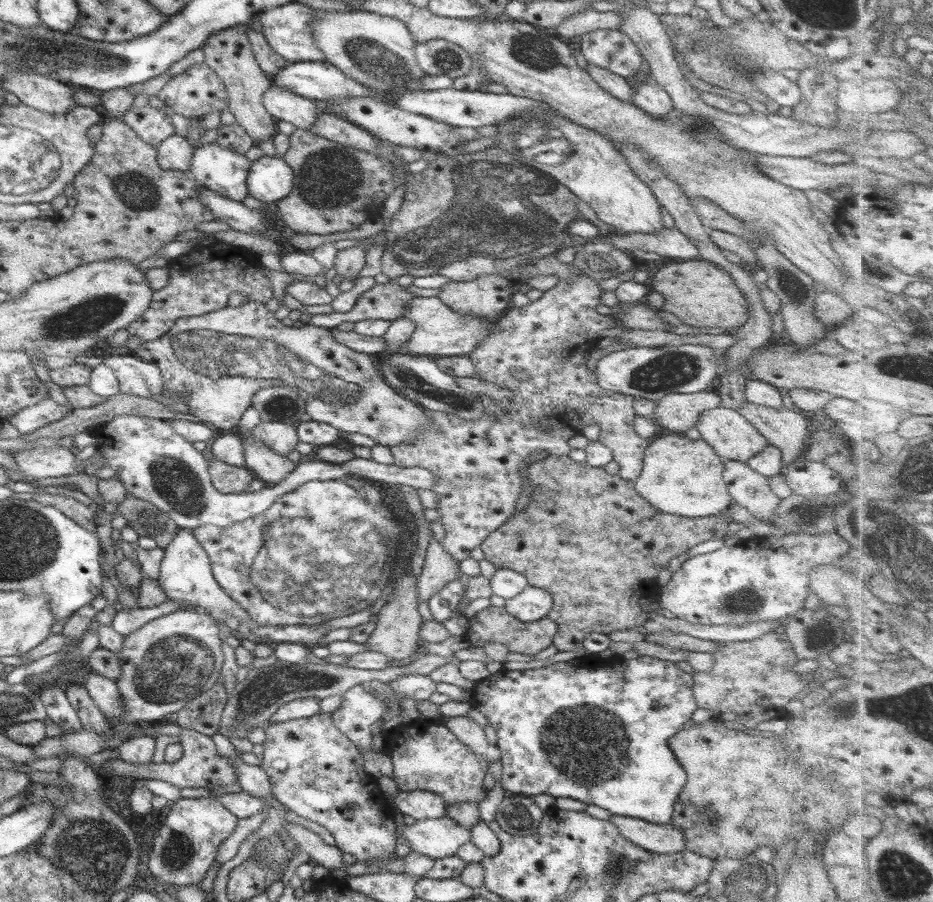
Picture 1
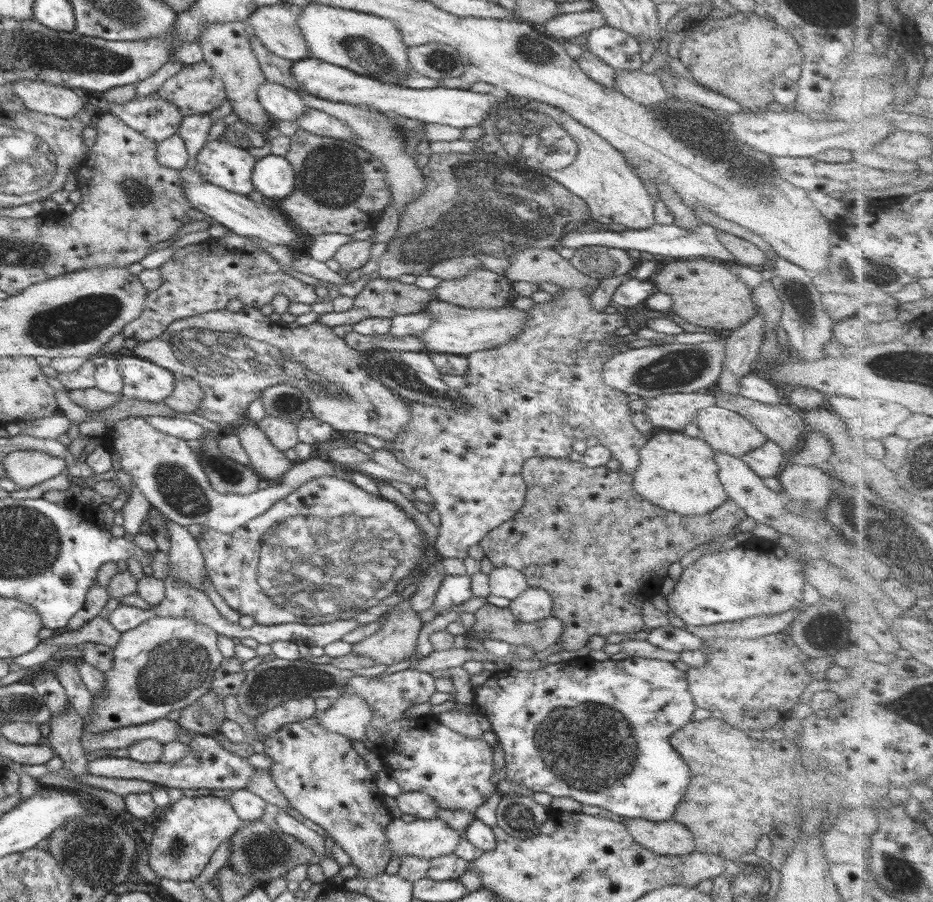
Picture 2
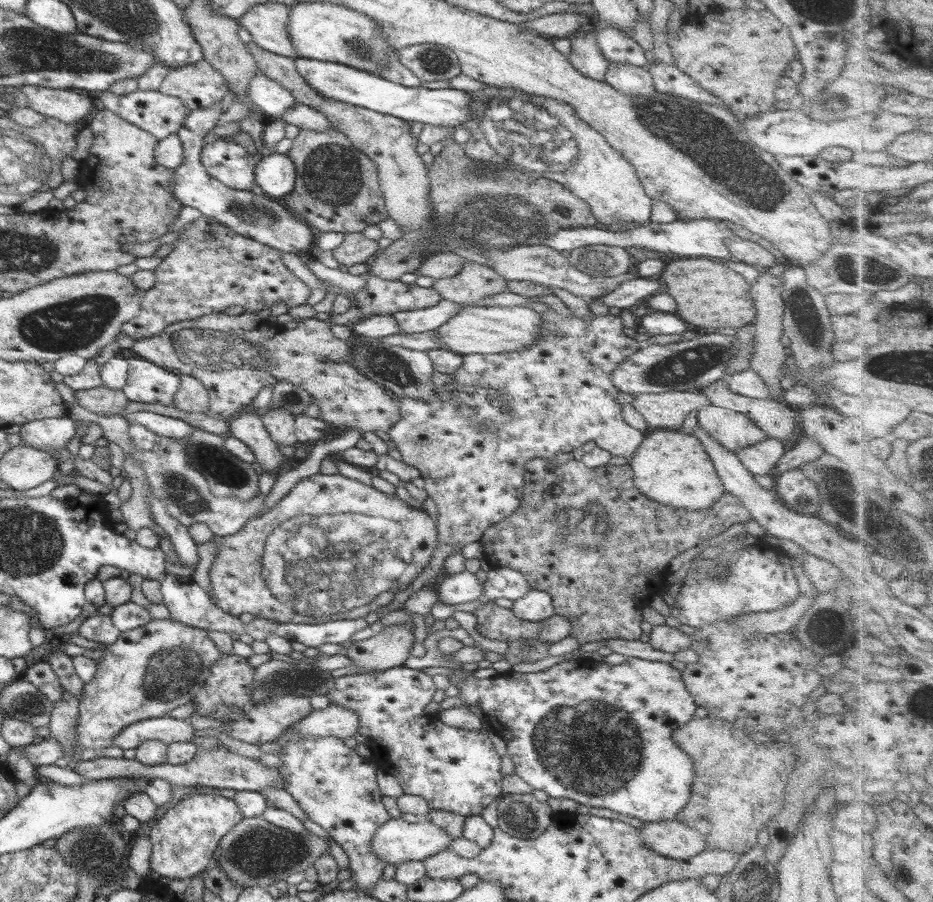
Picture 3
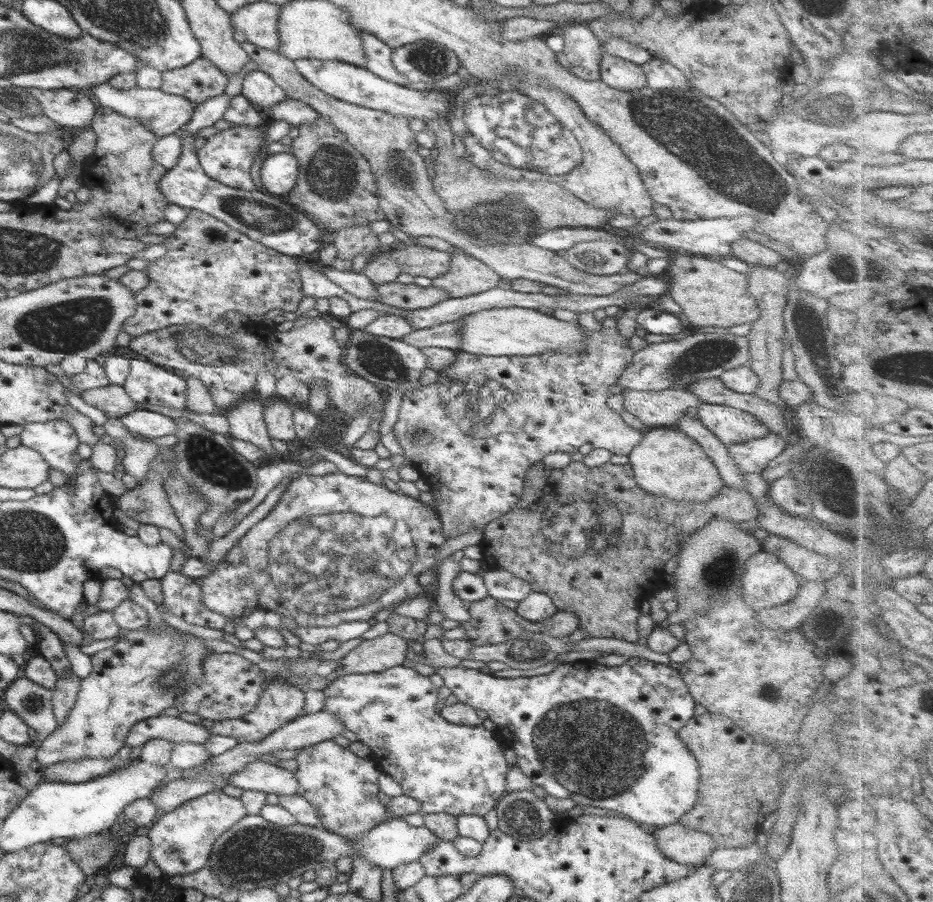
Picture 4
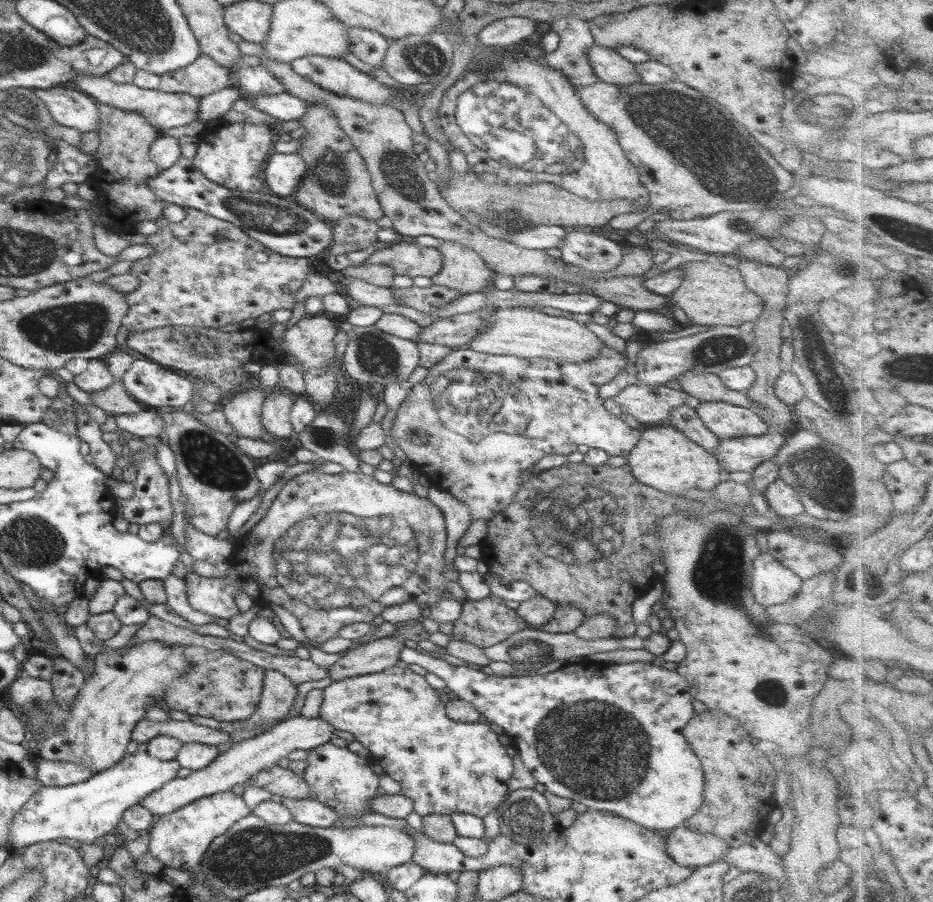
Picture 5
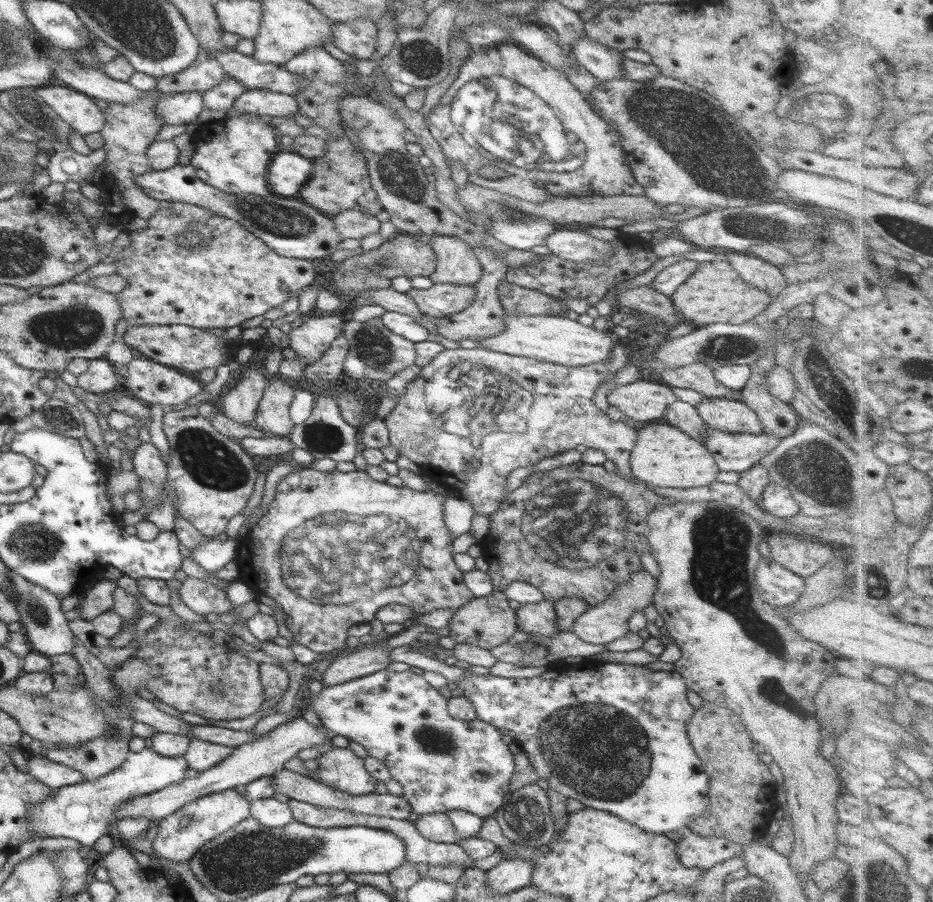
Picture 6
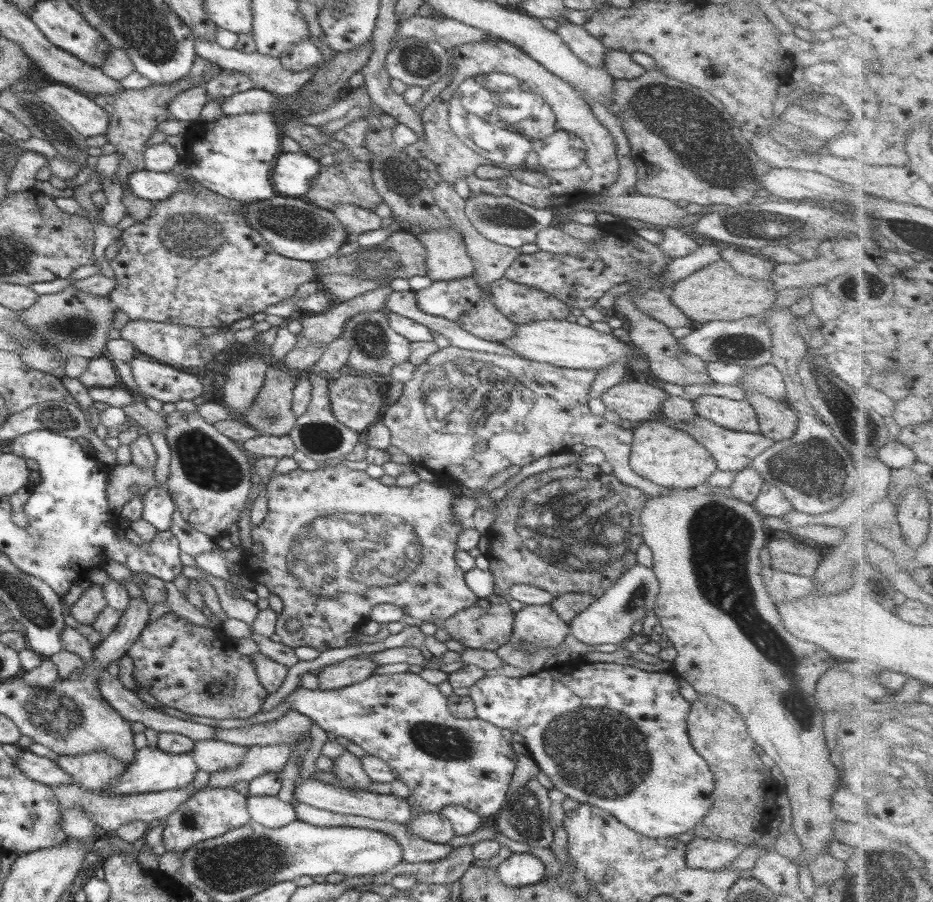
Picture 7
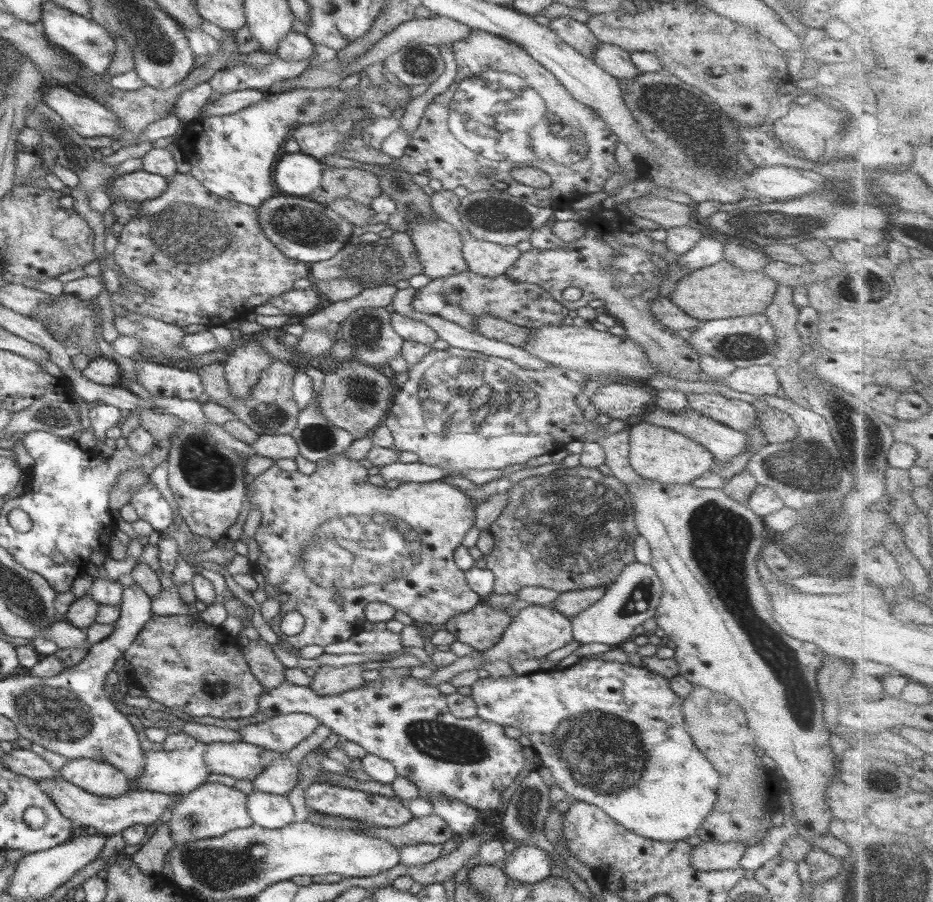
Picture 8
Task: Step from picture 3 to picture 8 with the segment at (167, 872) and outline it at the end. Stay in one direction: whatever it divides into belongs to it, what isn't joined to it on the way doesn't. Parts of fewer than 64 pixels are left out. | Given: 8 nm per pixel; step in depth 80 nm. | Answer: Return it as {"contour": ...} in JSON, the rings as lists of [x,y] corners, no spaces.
{"contour":[[[204,783],[192,792],[180,796],[171,810],[171,819],[167,822],[169,836],[174,845],[185,844],[199,839],[215,838],[229,830],[245,829],[252,821],[246,810],[246,796],[243,792],[228,788],[223,784]]]}

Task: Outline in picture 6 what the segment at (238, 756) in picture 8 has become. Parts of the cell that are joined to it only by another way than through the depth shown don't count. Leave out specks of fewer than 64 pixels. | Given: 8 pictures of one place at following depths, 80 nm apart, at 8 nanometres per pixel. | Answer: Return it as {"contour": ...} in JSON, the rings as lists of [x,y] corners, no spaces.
{"contour":[[[190,739],[187,750],[182,755],[187,761],[188,768],[203,772],[227,758],[233,752],[233,749],[230,746]]]}

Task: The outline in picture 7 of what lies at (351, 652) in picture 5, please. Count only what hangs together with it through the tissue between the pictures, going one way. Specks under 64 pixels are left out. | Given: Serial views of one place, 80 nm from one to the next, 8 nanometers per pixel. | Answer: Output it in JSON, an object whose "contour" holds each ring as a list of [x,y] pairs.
{"contour":[[[348,658],[336,663],[321,667],[314,672],[318,677],[318,688],[321,690],[335,690],[351,683],[361,682],[372,675],[376,668],[375,662],[370,658]]]}

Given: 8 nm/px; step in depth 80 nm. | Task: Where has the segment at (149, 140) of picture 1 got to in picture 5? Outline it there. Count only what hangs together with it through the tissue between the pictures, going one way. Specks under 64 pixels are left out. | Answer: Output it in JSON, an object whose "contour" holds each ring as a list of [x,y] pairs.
{"contour":[[[87,75],[77,77],[72,85],[85,93],[88,97],[93,97],[99,104],[111,106],[113,109],[125,110],[125,112],[133,112],[133,114],[141,114],[147,122],[154,126],[159,133],[162,134],[168,128],[176,126],[185,126],[197,117],[198,98],[183,93],[164,93],[159,90],[149,90],[139,88],[132,82],[119,84],[113,82],[105,75]]]}

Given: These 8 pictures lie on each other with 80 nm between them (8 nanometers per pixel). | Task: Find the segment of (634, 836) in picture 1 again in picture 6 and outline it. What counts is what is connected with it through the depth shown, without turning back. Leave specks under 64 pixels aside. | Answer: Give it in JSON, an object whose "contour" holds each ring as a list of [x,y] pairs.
{"contour":[[[687,830],[681,831],[681,839],[675,845],[675,854],[681,866],[697,868],[701,872],[715,864],[741,855],[744,846],[715,836],[699,836]]]}

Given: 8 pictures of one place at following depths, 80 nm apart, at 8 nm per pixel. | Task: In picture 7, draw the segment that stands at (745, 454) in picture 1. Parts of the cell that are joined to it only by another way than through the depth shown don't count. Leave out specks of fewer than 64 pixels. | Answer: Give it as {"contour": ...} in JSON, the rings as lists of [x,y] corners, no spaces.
{"contour":[[[699,396],[692,401],[695,415],[727,430],[758,432],[753,407],[745,400],[735,401],[719,396]]]}

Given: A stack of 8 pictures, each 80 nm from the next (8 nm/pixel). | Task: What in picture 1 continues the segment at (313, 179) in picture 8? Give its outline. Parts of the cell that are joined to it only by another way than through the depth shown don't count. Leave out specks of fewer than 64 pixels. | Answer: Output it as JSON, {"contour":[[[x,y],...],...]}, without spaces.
{"contour":[[[263,155],[251,163],[246,185],[248,194],[266,204],[275,204],[289,194],[293,173],[280,155]]]}

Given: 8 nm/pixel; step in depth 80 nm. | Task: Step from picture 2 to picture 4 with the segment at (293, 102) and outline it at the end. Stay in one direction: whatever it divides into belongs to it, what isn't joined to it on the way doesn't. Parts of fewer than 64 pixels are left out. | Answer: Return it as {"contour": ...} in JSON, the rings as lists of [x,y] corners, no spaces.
{"contour":[[[255,70],[245,75],[240,94],[253,106],[263,112],[273,104],[281,102],[284,92],[262,70]]]}

